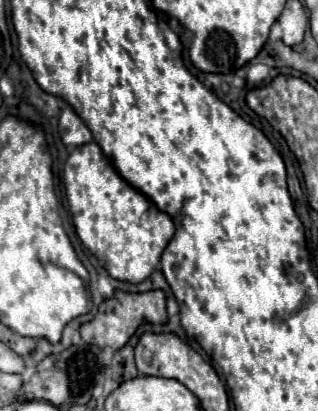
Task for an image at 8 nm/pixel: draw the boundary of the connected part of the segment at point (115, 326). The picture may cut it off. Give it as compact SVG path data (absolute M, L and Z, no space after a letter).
M160 289L154 291L146 291L146 293L124 293L124 291L114 291L114 295L106 301L102 301L96 317L88 323L84 323L80 327L80 335L86 343L96 343L100 349L104 347L112 347L114 351L124 347L126 341L136 333L136 329L140 327L140 323L148 317L148 321L152 323L164 323L168 319L166 309L166 295Z

